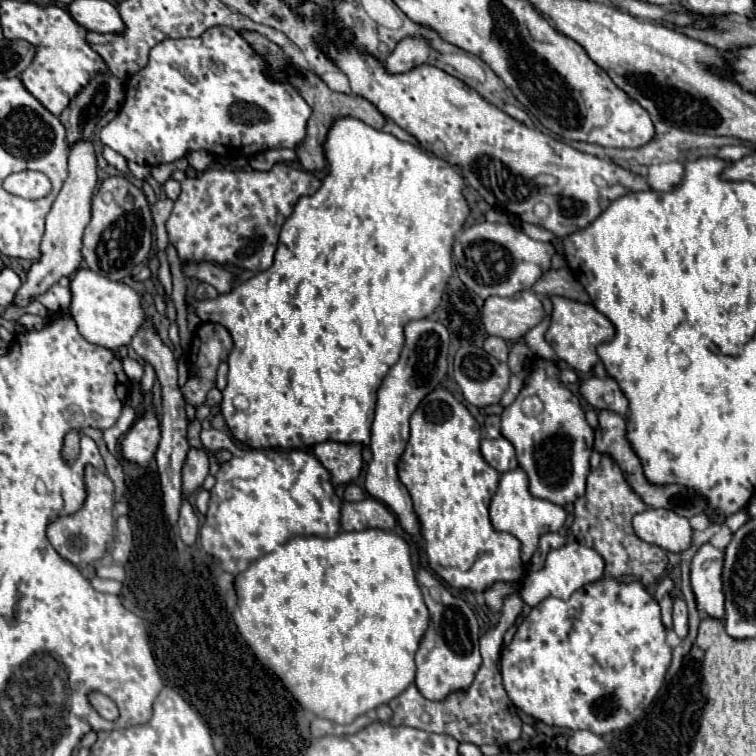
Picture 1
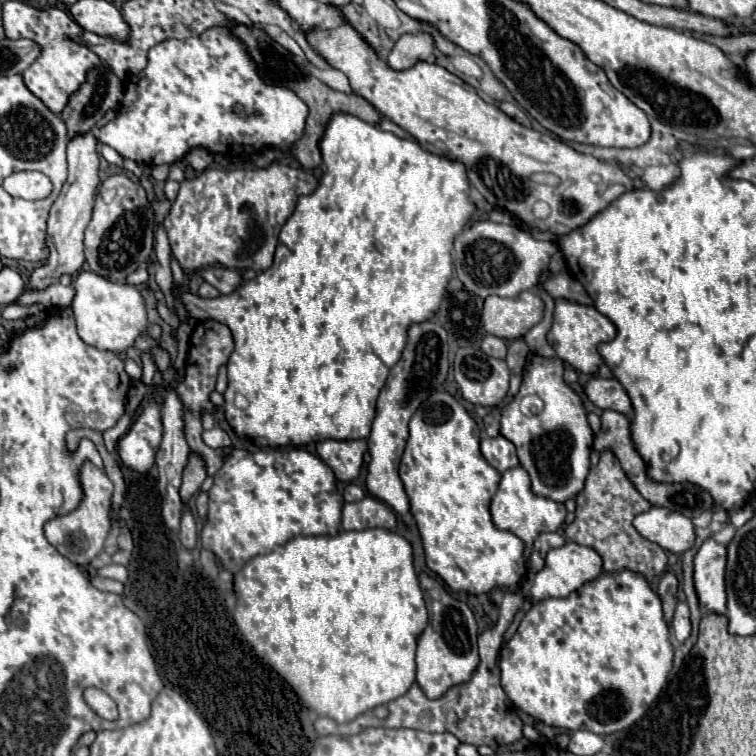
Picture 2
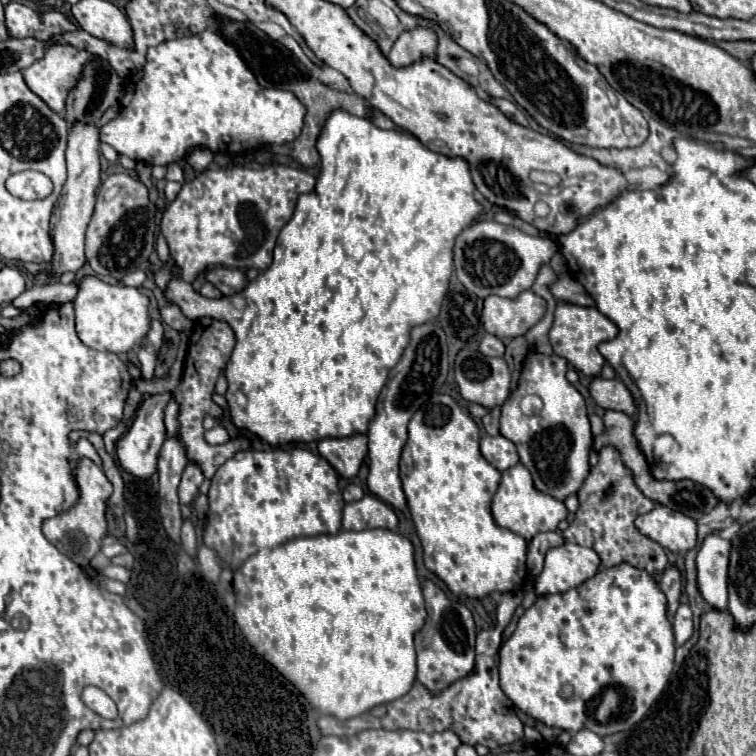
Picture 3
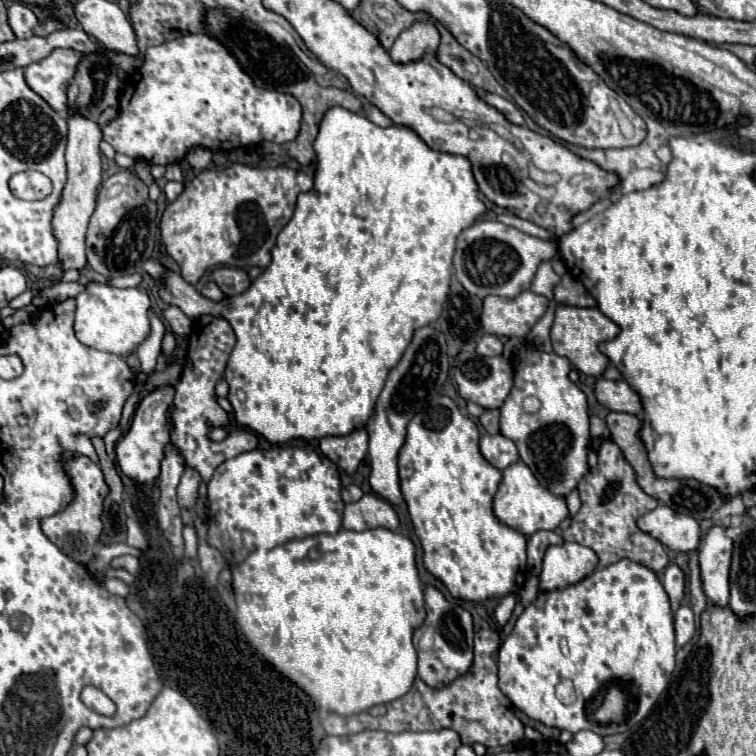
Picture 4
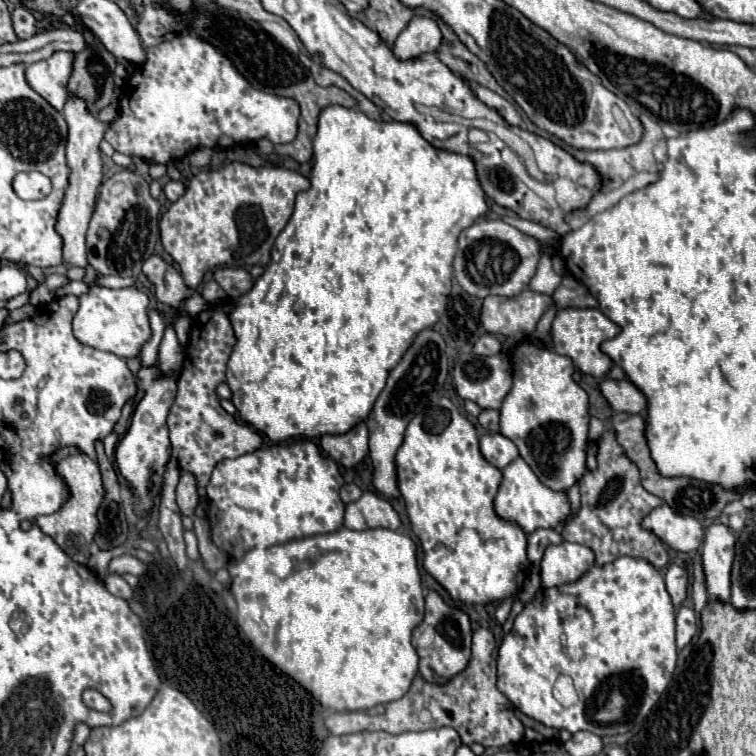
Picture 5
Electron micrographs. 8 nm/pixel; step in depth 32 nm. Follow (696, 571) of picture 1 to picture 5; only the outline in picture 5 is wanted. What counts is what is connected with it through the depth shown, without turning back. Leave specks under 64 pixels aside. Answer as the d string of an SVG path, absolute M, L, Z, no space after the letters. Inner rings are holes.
M714 522L706 528L702 560L704 560L704 574L708 580L708 594L724 602L728 602L730 598L730 572L734 562L734 546L736 536L726 524Z

